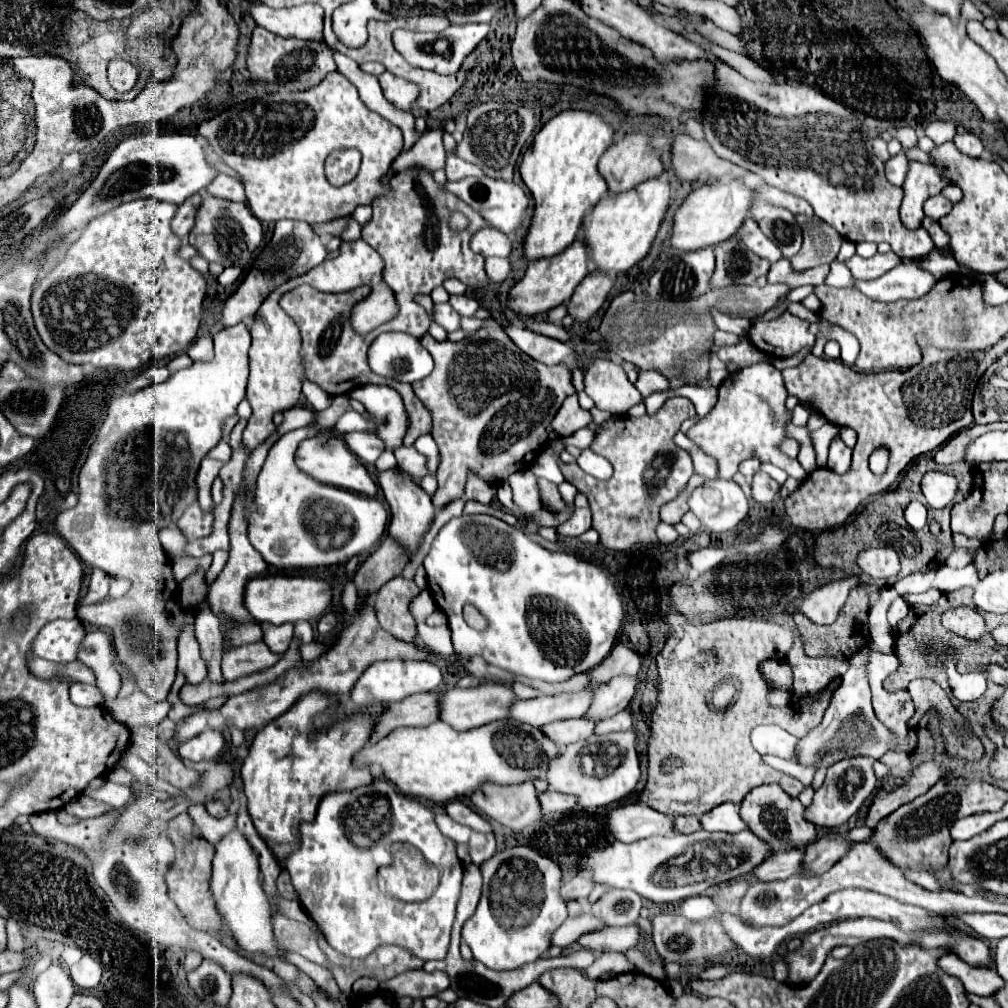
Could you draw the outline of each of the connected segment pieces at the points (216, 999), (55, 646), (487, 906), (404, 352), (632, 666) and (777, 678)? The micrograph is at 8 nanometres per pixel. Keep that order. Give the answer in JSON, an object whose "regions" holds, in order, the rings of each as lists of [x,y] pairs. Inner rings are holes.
{"regions":[[[[204,959],[194,971],[188,973],[188,983],[196,991],[196,995],[206,1003],[214,1003],[220,1007],[226,1007],[230,999],[230,979],[232,975],[228,975],[224,967],[212,963],[210,959]]],[[[56,619],[38,633],[32,643],[32,653],[54,663],[70,663],[76,659],[84,635],[86,631],[78,619]]],[[[530,847],[504,849],[480,865],[484,887],[478,909],[462,927],[462,939],[472,949],[476,961],[488,969],[506,971],[540,959],[550,947],[554,931],[568,917],[560,899],[562,869]]],[[[380,333],[368,349],[368,363],[374,373],[404,383],[422,381],[434,369],[430,353],[408,333]]],[[[616,643],[616,647],[610,651],[610,655],[590,671],[594,683],[590,685],[592,689],[596,689],[598,685],[610,681],[614,675],[626,673],[626,675],[636,675],[640,671],[642,659],[636,651],[632,651],[628,645],[624,643]]],[[[764,661],[762,663],[762,673],[768,679],[768,683],[774,685],[776,689],[782,689],[782,691],[792,689],[790,667],[784,661]]]]}

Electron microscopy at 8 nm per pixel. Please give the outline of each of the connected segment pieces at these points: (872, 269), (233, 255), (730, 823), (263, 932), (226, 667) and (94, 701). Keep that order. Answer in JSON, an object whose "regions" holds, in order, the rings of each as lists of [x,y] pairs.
{"regions":[[[[892,251],[886,253],[886,255],[876,253],[876,255],[870,257],[870,259],[862,259],[862,257],[854,255],[852,259],[846,261],[846,265],[848,265],[848,269],[852,271],[854,279],[872,281],[872,279],[878,279],[880,275],[884,275],[886,271],[890,271],[892,267],[900,265],[900,257],[896,257]]],[[[200,191],[200,195],[204,197],[204,203],[200,205],[200,209],[196,213],[196,225],[188,237],[188,243],[192,247],[196,247],[198,253],[206,261],[216,261],[224,267],[228,267],[228,265],[246,267],[254,249],[260,245],[260,241],[264,237],[260,221],[252,215],[252,211],[244,203],[216,199],[216,197],[208,195],[206,191]]],[[[724,803],[714,807],[712,811],[700,817],[702,829],[706,831],[724,831],[724,833],[738,833],[746,829],[746,823],[740,819],[740,805],[738,803]]],[[[232,829],[228,835],[224,835],[216,843],[216,855],[214,855],[212,865],[214,865],[212,893],[216,899],[218,911],[226,919],[228,929],[232,931],[238,945],[246,951],[262,951],[268,957],[282,957],[282,951],[274,943],[274,935],[272,935],[270,905],[262,891],[258,859],[256,859],[252,845],[242,835],[242,831]]],[[[256,641],[250,645],[236,647],[236,651],[228,651],[221,660],[221,670],[226,681],[232,682],[244,675],[264,671],[276,665],[282,655],[272,653],[264,641]]],[[[72,683],[70,685],[70,699],[72,699],[74,705],[80,705],[80,707],[100,707],[100,705],[104,705],[102,691],[94,685],[84,685],[84,683]]]]}

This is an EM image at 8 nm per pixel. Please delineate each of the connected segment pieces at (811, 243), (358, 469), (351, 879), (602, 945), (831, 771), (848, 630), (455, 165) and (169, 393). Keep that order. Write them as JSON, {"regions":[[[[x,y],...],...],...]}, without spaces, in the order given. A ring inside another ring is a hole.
{"regions":[[[[796,215],[796,219],[802,227],[804,243],[800,253],[790,259],[792,269],[796,273],[802,273],[820,263],[828,263],[826,259],[836,259],[840,243],[842,243],[840,233],[834,231],[834,227],[830,227],[828,223],[820,221],[818,217]]],[[[322,431],[322,433],[314,435],[314,437],[304,439],[298,445],[298,451],[296,451],[296,465],[302,471],[306,471],[308,475],[312,475],[314,479],[318,479],[320,483],[334,485],[334,487],[348,489],[348,491],[356,491],[356,493],[364,493],[368,497],[376,495],[376,483],[374,483],[372,475],[368,473],[368,469],[346,447],[346,443],[338,435],[334,435],[330,431]]],[[[388,779],[374,781],[366,787],[356,787],[352,791],[328,793],[320,801],[316,819],[300,825],[300,845],[284,859],[284,869],[290,873],[292,885],[298,891],[300,903],[308,911],[308,917],[318,925],[330,947],[334,947],[338,953],[350,959],[364,959],[380,945],[400,945],[424,961],[444,959],[462,883],[462,863],[456,857],[456,843],[440,833],[434,813],[426,805],[422,805],[416,797],[402,795]],[[396,841],[420,847],[424,859],[440,867],[440,887],[432,899],[426,899],[424,903],[400,903],[398,899],[380,891],[377,873],[379,868],[392,863],[390,849]]],[[[638,925],[628,927],[606,927],[596,933],[588,933],[578,939],[578,943],[590,951],[606,953],[606,951],[620,951],[626,953],[632,947],[638,947],[642,939],[642,931]]],[[[852,757],[852,759],[844,759],[840,763],[834,763],[832,767],[828,767],[828,775],[826,775],[824,785],[814,793],[812,807],[806,809],[806,819],[812,821],[814,825],[822,827],[822,829],[838,829],[838,827],[842,827],[852,815],[858,813],[858,809],[864,805],[864,801],[878,787],[872,765],[874,765],[874,759]],[[848,785],[852,785],[852,793],[850,793],[850,789],[846,789]]],[[[850,599],[840,611],[838,621],[832,625],[816,625],[804,613],[796,613],[794,621],[804,637],[804,651],[808,655],[832,655],[846,659],[868,639],[868,625],[862,615],[866,615],[866,607],[862,607],[858,599]]],[[[454,155],[446,157],[446,177],[448,177],[448,181],[460,181],[460,179],[466,179],[466,177],[480,177],[480,175],[484,175],[484,171],[480,171],[480,167],[466,163],[466,161],[462,161]]],[[[238,323],[236,327],[226,327],[222,331],[218,331],[214,335],[214,359],[212,361],[196,361],[192,363],[190,367],[186,369],[180,369],[176,373],[170,375],[168,383],[160,383],[160,385],[152,385],[152,387],[144,387],[140,391],[134,391],[134,393],[124,393],[120,397],[116,397],[112,403],[110,403],[110,409],[108,409],[108,415],[104,419],[104,425],[100,429],[100,437],[96,439],[96,451],[92,451],[92,457],[90,457],[90,477],[80,477],[80,501],[76,507],[72,509],[66,509],[62,511],[58,517],[56,517],[56,531],[70,543],[70,547],[80,555],[80,559],[84,563],[88,563],[90,567],[98,567],[102,571],[106,571],[108,575],[112,577],[122,577],[122,579],[128,579],[132,583],[130,591],[120,597],[120,599],[108,599],[108,601],[102,601],[95,605],[87,607],[81,606],[77,609],[78,619],[82,621],[88,621],[92,625],[98,625],[98,627],[108,627],[114,635],[114,647],[116,647],[116,653],[118,653],[118,661],[122,665],[126,665],[134,675],[136,675],[136,683],[138,687],[144,687],[144,693],[154,699],[154,701],[164,701],[170,693],[170,687],[174,683],[174,677],[176,677],[176,639],[178,639],[178,631],[170,627],[170,621],[168,621],[168,615],[166,615],[166,607],[164,607],[164,581],[166,581],[166,575],[172,575],[172,567],[170,567],[170,561],[168,561],[168,555],[164,553],[162,545],[160,545],[160,539],[158,539],[158,529],[160,527],[172,527],[178,517],[184,513],[186,505],[190,505],[194,499],[196,499],[196,471],[200,467],[200,461],[202,457],[222,439],[222,425],[224,425],[224,417],[232,417],[236,415],[236,407],[238,403],[246,397],[246,381],[248,381],[248,347],[250,347],[250,331],[246,329],[244,323]]]]}

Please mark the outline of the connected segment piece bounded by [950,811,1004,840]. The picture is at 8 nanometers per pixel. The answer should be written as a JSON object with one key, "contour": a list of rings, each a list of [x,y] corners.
{"contour":[[[976,813],[972,817],[957,819],[950,827],[950,834],[953,840],[968,840],[982,831],[986,831],[996,821],[1004,819],[1004,813]]]}

